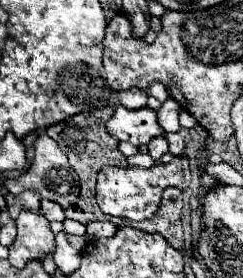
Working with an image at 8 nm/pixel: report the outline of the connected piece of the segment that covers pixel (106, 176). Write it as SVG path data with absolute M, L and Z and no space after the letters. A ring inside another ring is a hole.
M175 156L169 164L155 164L153 168L147 170L137 166L127 166L127 168L111 166L97 174L97 204L103 210L103 214L141 222L157 212L163 190L177 184L183 184L183 166L179 156Z

